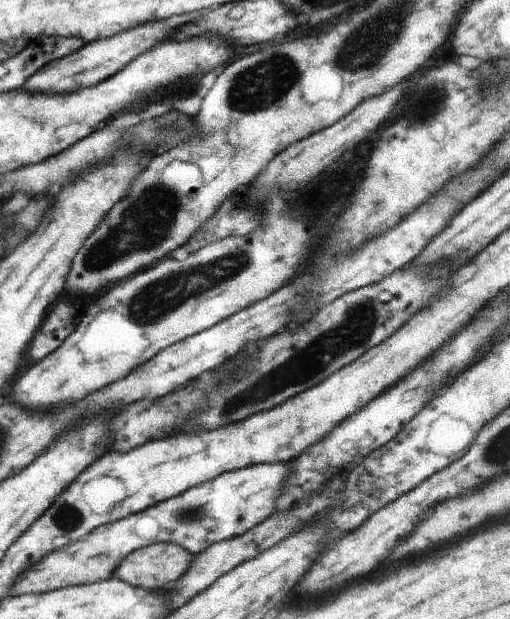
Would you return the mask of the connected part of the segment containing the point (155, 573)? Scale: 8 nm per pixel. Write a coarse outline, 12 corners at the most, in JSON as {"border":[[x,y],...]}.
{"border":[[176,544],[129,553],[114,577],[160,592],[187,572],[194,555]]}

